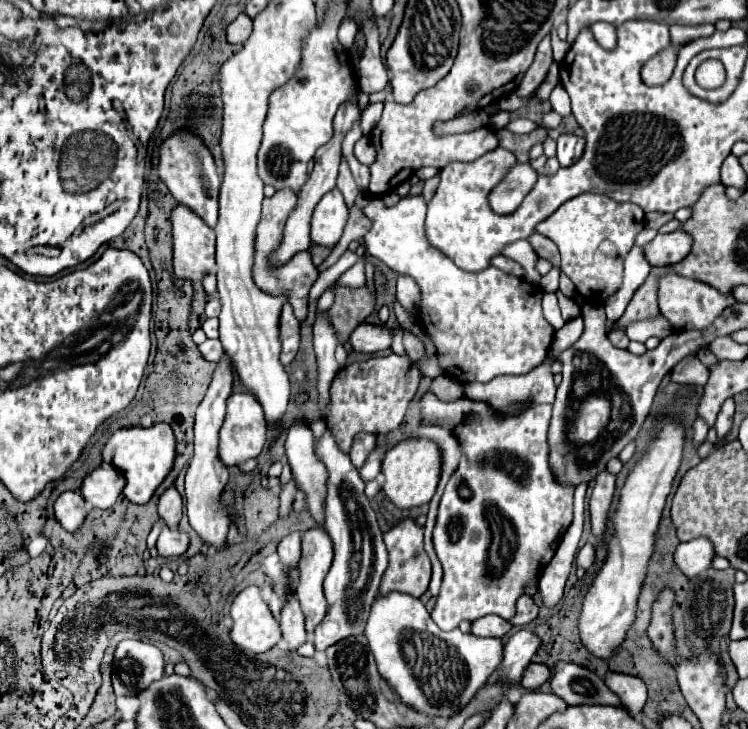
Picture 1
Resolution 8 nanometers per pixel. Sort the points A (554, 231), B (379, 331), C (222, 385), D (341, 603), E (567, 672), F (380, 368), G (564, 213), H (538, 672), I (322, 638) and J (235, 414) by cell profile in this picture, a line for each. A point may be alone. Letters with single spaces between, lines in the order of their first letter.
A G
B
C
D I
E
F
H
J

